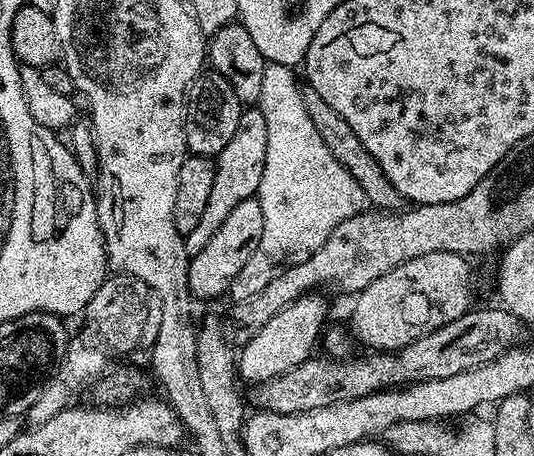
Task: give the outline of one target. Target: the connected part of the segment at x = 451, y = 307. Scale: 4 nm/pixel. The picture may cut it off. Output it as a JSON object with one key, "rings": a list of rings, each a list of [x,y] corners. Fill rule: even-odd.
{"rings":[[[433,251],[429,255],[417,255],[417,259],[409,259],[393,271],[381,275],[381,279],[373,279],[369,287],[362,289],[354,298],[355,306],[351,309],[351,333],[371,351],[390,351],[400,349],[435,329],[445,327],[445,323],[453,323],[453,319],[461,319],[472,308],[471,302],[471,265],[468,258],[453,251]]]}

